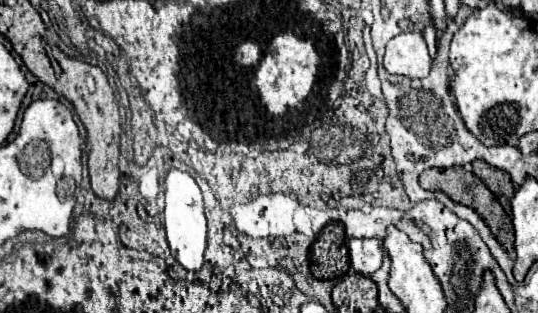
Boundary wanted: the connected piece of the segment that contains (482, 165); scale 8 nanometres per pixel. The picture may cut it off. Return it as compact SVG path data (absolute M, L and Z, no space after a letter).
M476 159L472 163L472 171L474 171L474 175L478 175L486 183L486 187L496 195L496 199L500 201L504 211L510 214L510 201L514 197L514 185L510 181L510 175L492 167L492 165L488 165L486 161L480 161L480 159Z

